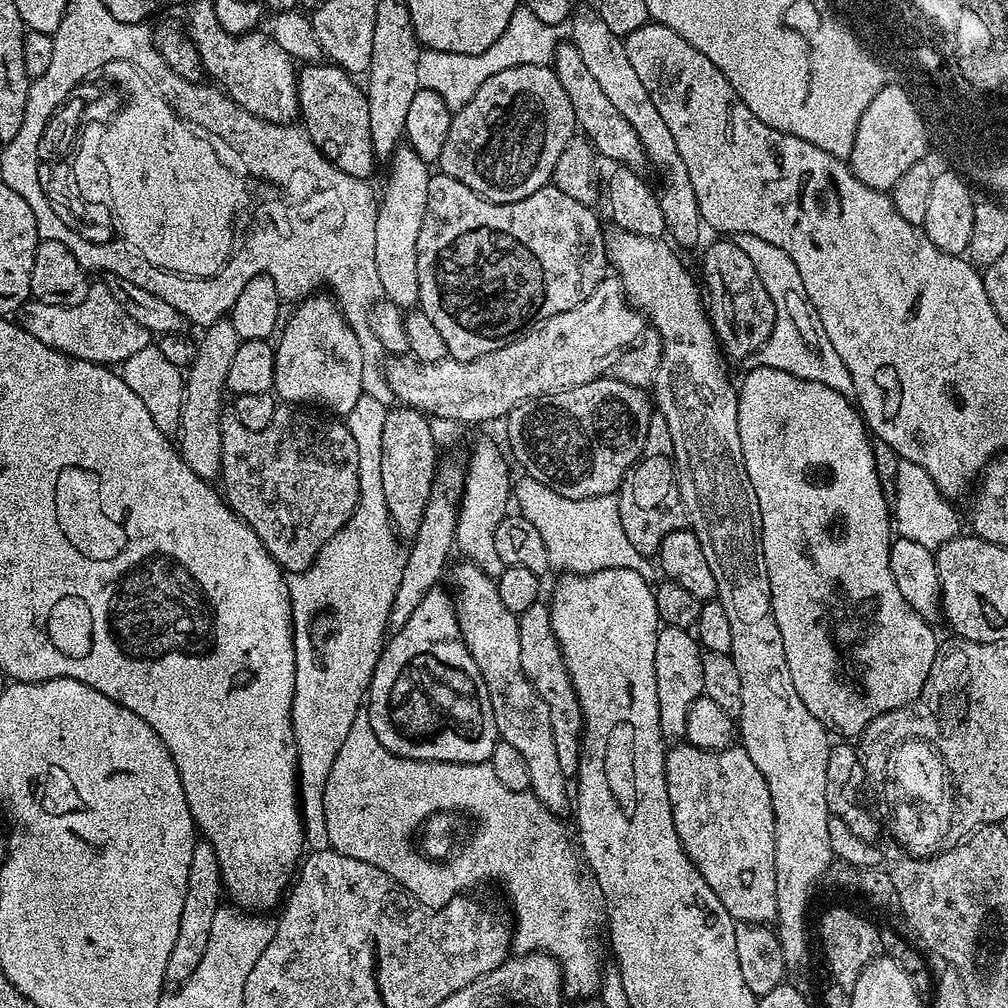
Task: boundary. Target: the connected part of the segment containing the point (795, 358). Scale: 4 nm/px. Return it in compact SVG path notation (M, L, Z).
M739 233L735 237L738 247L750 258L754 270L758 270L758 278L762 278L762 286L766 286L766 294L770 294L770 302L774 302L774 330L770 338L750 358L755 367L774 367L787 374L796 375L800 379L822 383L832 388L851 389L852 379L846 370L846 362L838 358L838 350L826 338L826 330L822 330L822 322L818 318L818 310L810 302L810 294L806 294L806 286L802 286L802 278L798 275L798 266L786 254L786 250L778 250L778 246L770 246L770 242L762 242L762 238L754 238L754 234Z

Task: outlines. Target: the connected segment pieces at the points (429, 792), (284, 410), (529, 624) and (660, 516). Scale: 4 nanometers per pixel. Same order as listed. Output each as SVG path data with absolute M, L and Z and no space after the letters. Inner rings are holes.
M361 714L354 718L354 726L350 726L346 742L342 742L338 758L334 758L334 770L330 770L330 778L326 782L324 809L326 834L330 834L330 842L337 852L370 862L370 866L378 866L378 870L386 870L394 882L402 885L419 904L430 909L446 906L455 896L467 893L467 888L483 876L501 880L516 915L511 951L516 954L547 952L553 956L560 964L564 995L569 1001L583 1002L599 993L602 960L596 957L596 936L606 920L602 890L595 879L586 875L581 853L573 837L572 840L568 837L568 828L560 821L563 819L546 810L531 791L506 790L506 786L498 782L491 763L455 764L395 756L382 746L382 742L378 742L378 734L374 734L367 715ZM460 812L469 812L476 819L476 833L468 849L453 864L433 862L422 851L412 849L412 835L415 837L421 831L425 821L437 813Z
M281 403L274 414L274 422L270 422L270 426L266 426L266 430L246 430L246 426L242 426L242 422L238 422L238 418L230 410L225 411L220 417L222 458L220 459L220 474L218 480L219 483L224 483L222 495L224 499L228 501L229 508L238 513L240 517L251 526L254 530L254 534L258 534L262 546L266 546L266 550L279 562L281 569L288 574L305 572L305 570L316 561L316 555L322 550L322 546L325 542L330 538L334 538L334 534L338 534L338 532L346 526L349 518L354 514L356 499L362 487L362 481L360 481L360 455L362 455L362 449L354 442L354 437L350 434L350 430L346 424L336 418L312 420L311 414L313 415L311 411L301 410L299 407Z
M538 602L530 610L519 613L518 643L522 650L522 670L534 686L534 690L550 706L550 726L554 730L554 747L558 749L558 762L562 762L562 774L570 778L580 771L580 745L584 739L584 715L578 702L578 694L566 670L564 655L558 638L552 629L552 609L547 603Z
M653 414L650 426L646 426L646 446L642 446L642 454L625 474L616 496L618 514L622 530L626 530L626 538L630 538L634 550L649 558L659 553L662 538L666 538L666 534L685 527L686 524L673 454L674 442L670 438L670 426L666 426L666 418Z

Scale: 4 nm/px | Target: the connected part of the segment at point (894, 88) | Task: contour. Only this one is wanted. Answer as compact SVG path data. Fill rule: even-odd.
M886 82L874 94L874 98L868 101L866 114L860 116L858 130L852 133L852 155L850 157L850 167L860 181L866 186L870 186L879 192L888 192L914 166L919 160L925 159L928 152L928 136L930 128L914 99L913 93L908 92L900 84Z

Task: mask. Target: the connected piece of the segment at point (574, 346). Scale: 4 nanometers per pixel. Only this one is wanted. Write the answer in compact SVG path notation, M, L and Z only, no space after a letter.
M608 274L586 302L533 324L502 350L482 354L482 358L470 362L451 358L429 362L412 354L392 356L383 372L401 405L417 408L438 420L455 420L460 426L484 424L499 416L507 417L513 408L528 400L601 379L600 371L605 371L613 357L639 340L645 331L645 317L628 303L618 277Z

